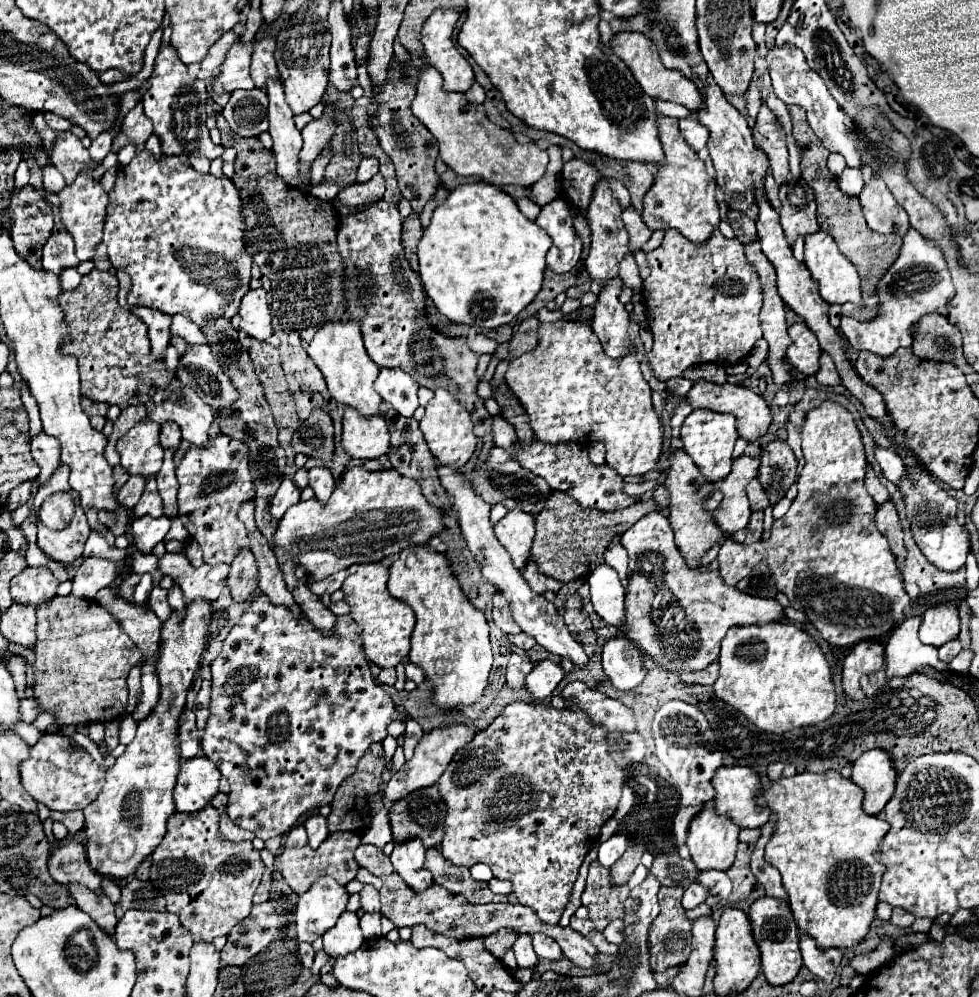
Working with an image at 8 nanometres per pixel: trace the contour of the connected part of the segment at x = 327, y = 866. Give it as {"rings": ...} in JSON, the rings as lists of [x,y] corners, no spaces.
{"rings":[[[338,831],[338,833],[332,833],[318,849],[312,849],[310,845],[286,847],[280,855],[282,875],[296,893],[304,893],[304,889],[308,889],[308,885],[312,885],[316,881],[316,877],[322,877],[322,875],[330,875],[340,885],[346,885],[348,881],[352,881],[356,877],[356,871],[358,871],[358,863],[354,859],[356,845],[360,845],[360,835],[356,835],[352,831]]]}

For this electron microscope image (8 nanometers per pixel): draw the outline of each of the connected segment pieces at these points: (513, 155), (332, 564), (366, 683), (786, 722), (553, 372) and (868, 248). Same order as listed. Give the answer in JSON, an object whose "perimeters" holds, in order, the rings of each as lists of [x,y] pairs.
{"perimeters":[[[[434,67],[420,71],[420,81],[416,85],[416,97],[412,101],[412,113],[426,125],[426,129],[436,137],[440,145],[440,159],[462,177],[480,177],[484,183],[496,187],[504,185],[534,185],[546,171],[548,153],[536,143],[518,143],[514,133],[492,123],[484,111],[482,103],[470,103],[464,93],[448,93],[442,89],[442,77]]],[[[348,467],[336,481],[328,503],[320,503],[320,499],[314,497],[292,505],[284,513],[274,533],[274,547],[286,551],[290,559],[296,559],[296,565],[306,569],[306,573],[314,581],[322,581],[336,571],[348,569],[350,565],[374,563],[384,557],[396,555],[408,547],[426,545],[434,535],[446,529],[442,523],[444,517],[446,513],[442,511],[442,507],[428,503],[420,491],[420,485],[414,479],[396,473],[396,469],[366,471],[364,467]]],[[[262,595],[248,607],[248,611],[232,627],[232,631],[224,639],[220,655],[210,665],[212,667],[212,697],[210,697],[210,707],[208,707],[210,717],[206,721],[204,735],[202,735],[202,753],[220,769],[222,777],[226,777],[230,781],[228,807],[226,807],[230,819],[238,827],[252,831],[256,837],[260,837],[264,841],[268,841],[276,835],[286,835],[292,829],[292,825],[298,821],[298,817],[304,815],[306,811],[332,803],[332,797],[334,797],[338,785],[344,781],[344,777],[354,773],[356,761],[364,755],[364,751],[372,743],[382,741],[388,735],[386,727],[392,721],[392,713],[396,711],[392,697],[372,679],[368,659],[364,657],[364,653],[360,649],[360,639],[356,637],[356,623],[352,621],[350,615],[338,617],[336,621],[338,623],[336,623],[334,633],[332,635],[322,635],[320,631],[316,631],[308,623],[306,617],[302,617],[298,621],[298,619],[292,617],[292,613],[286,607],[272,605],[270,599],[266,595]]],[[[768,623],[764,627],[732,627],[722,641],[720,677],[714,683],[714,693],[736,711],[744,713],[758,729],[766,733],[786,733],[798,727],[808,727],[826,721],[834,713],[836,693],[830,679],[830,665],[818,643],[794,623]]],[[[566,319],[540,323],[536,349],[520,355],[510,363],[506,371],[506,383],[530,417],[530,427],[538,441],[550,445],[574,441],[580,445],[590,445],[590,441],[600,441],[602,445],[606,445],[608,465],[620,477],[644,475],[646,471],[652,471],[656,467],[662,451],[662,425],[658,415],[654,413],[650,401],[650,385],[642,377],[636,351],[628,351],[624,357],[620,357],[620,361],[608,357],[600,339],[588,323]]],[[[790,105],[788,111],[790,111],[790,117],[792,117],[792,137],[796,139],[796,143],[800,147],[800,169],[802,169],[802,177],[814,189],[814,197],[816,197],[816,203],[818,203],[818,225],[820,225],[822,231],[826,231],[826,233],[830,233],[834,237],[834,241],[838,243],[838,249],[854,263],[854,267],[858,269],[860,281],[862,281],[860,289],[862,289],[864,305],[856,307],[854,303],[844,303],[842,305],[842,315],[856,317],[856,319],[872,319],[876,315],[876,301],[872,299],[876,281],[880,281],[880,277],[888,271],[888,265],[892,265],[892,261],[896,259],[896,253],[900,251],[902,237],[898,233],[880,235],[880,233],[872,231],[866,225],[866,219],[864,219],[862,205],[860,205],[858,197],[844,195],[838,189],[838,185],[836,185],[836,177],[828,171],[826,159],[828,159],[830,151],[818,141],[818,137],[814,137],[812,129],[810,129],[810,125],[806,121],[804,109],[800,109],[796,105]]]]}

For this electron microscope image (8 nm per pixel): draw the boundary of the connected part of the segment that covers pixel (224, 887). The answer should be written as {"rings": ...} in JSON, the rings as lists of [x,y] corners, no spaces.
{"rings":[[[212,805],[202,807],[194,813],[172,813],[168,819],[168,831],[162,843],[152,853],[150,867],[150,883],[158,889],[158,893],[166,899],[166,911],[176,913],[180,923],[190,931],[196,943],[210,943],[218,935],[228,935],[236,923],[248,917],[252,907],[252,897],[262,879],[264,863],[260,859],[260,851],[254,849],[252,841],[228,841],[218,831],[218,809]]]}

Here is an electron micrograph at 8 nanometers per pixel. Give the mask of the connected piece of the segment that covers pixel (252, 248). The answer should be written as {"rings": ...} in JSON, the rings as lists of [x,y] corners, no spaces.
{"rings":[[[254,137],[254,149],[252,139],[242,139],[238,145],[240,153],[234,161],[234,177],[232,183],[240,191],[242,197],[242,215],[244,215],[244,243],[246,251],[252,253],[254,263],[260,267],[262,275],[266,275],[272,283],[272,327],[284,333],[296,331],[306,343],[312,341],[314,333],[324,327],[328,321],[340,321],[344,313],[344,289],[342,289],[342,259],[336,249],[336,225],[340,221],[340,213],[334,205],[334,201],[320,201],[312,197],[308,191],[302,189],[290,189],[290,185],[284,185],[284,179],[276,173],[276,161],[270,151],[262,147],[262,143]]]}

